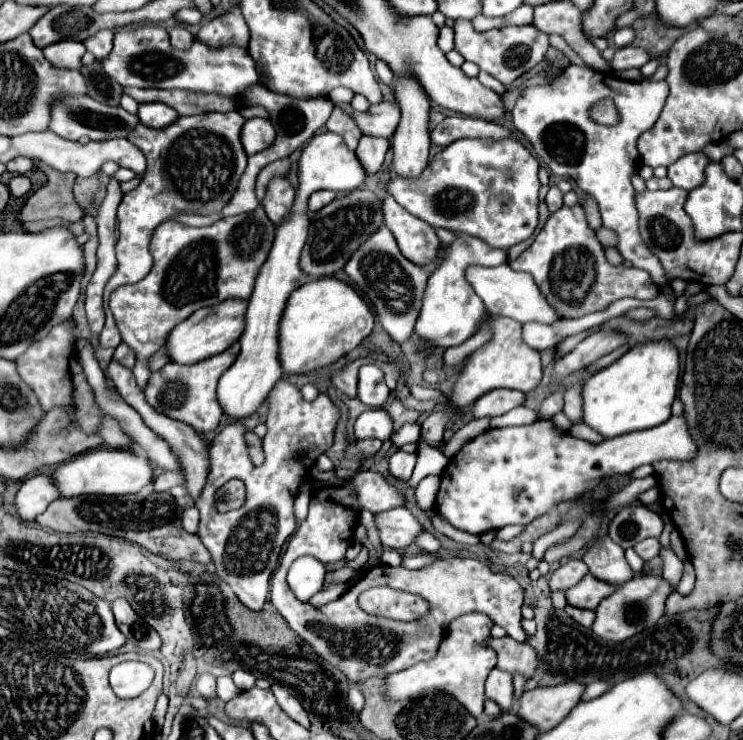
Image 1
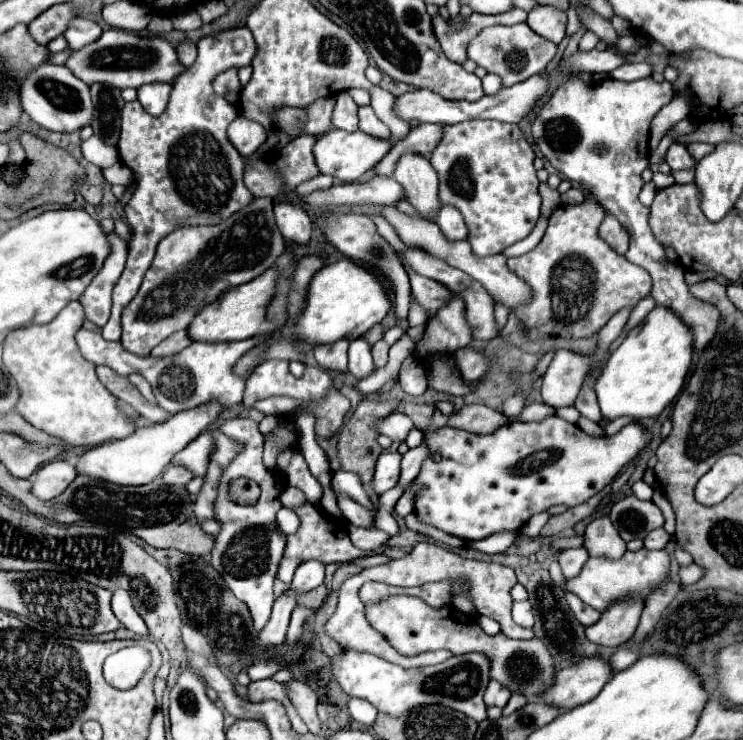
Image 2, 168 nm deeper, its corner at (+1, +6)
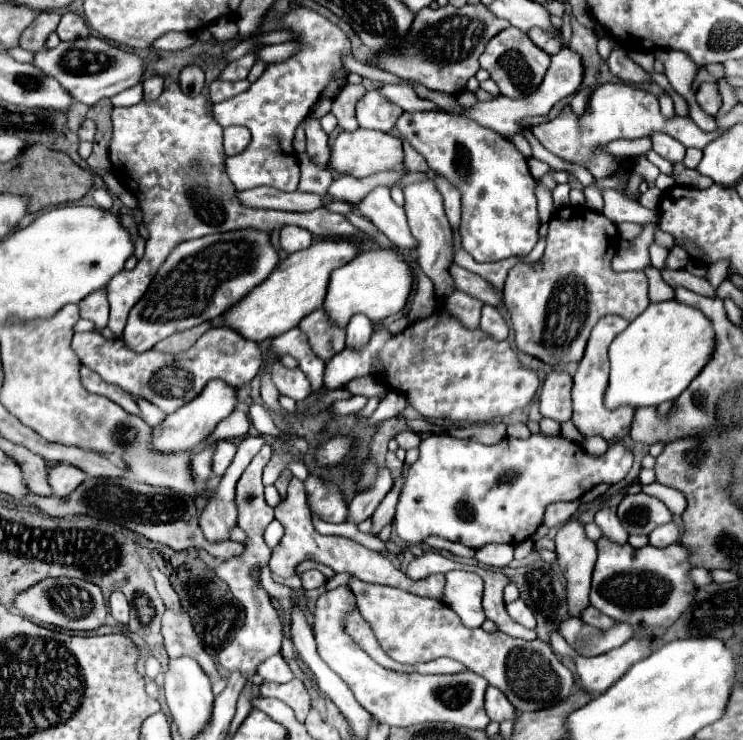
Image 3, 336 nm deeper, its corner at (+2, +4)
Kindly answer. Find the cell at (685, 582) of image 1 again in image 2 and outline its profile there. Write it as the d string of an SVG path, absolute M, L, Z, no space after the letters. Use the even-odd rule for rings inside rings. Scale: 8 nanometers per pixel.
M692 563L690 567L682 567L680 569L680 579L682 579L682 585L694 585L698 583L700 579L704 577L704 569L696 563Z

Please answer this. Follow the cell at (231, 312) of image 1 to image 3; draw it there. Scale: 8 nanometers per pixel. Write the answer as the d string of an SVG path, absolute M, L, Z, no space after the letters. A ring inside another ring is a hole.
M325 239L319 243L313 243L311 247L289 255L283 259L273 273L267 277L267 281L259 283L243 301L237 301L227 313L223 313L223 325L237 331L241 337L249 341L265 341L279 337L293 327L299 325L303 317L313 313L315 309L321 309L329 275L333 269L349 263L357 255L357 243L347 239Z

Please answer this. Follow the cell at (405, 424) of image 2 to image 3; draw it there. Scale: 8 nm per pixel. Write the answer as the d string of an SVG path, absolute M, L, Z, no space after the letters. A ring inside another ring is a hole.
M401 431L395 439L397 439L399 447L403 447L405 451L411 447L419 447L419 443L421 443L421 437L415 431Z

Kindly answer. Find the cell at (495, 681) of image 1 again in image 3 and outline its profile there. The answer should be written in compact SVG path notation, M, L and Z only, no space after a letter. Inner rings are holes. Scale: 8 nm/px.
M489 687L485 693L485 711L491 717L491 721L501 723L503 719L511 719L515 717L515 707L507 701L507 697L499 691Z

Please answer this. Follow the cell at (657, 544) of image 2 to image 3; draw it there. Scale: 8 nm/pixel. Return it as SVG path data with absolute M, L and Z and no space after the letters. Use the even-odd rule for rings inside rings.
M667 523L663 527L657 527L649 535L649 543L653 547L667 547L671 543L679 541L679 527L675 523Z

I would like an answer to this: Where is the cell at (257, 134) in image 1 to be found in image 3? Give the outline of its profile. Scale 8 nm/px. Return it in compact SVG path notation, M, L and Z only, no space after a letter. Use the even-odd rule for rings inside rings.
M227 127L225 129L225 153L237 155L245 151L245 147L251 143L251 133L247 127Z

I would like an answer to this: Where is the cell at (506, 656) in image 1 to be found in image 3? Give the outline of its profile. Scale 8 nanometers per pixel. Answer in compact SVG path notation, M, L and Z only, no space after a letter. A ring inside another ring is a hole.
M357 577L349 581L349 589L355 593L357 607L363 619L371 625L383 651L399 663L421 663L437 657L451 657L485 677L489 685L501 689L519 711L547 709L563 701L575 685L573 673L563 667L553 649L541 639L523 641L501 631L485 633L481 627L465 627L459 621L459 615L437 599L419 597L395 587L363 583Z

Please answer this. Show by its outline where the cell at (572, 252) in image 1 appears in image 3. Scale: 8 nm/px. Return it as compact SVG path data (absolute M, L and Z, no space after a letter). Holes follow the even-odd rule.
M563 207L555 211L549 221L547 233L547 247L539 261L535 263L517 263L509 269L505 289L503 289L503 303L511 315L513 331L515 331L515 345L519 351L533 355L549 365L581 361L585 353L585 345L589 339L591 329L595 327L597 319L605 315L621 315L627 321L633 321L641 315L647 305L647 277L643 271L629 271L629 273L615 273L611 269L611 260L617 253L619 234L603 213L591 211L587 207Z

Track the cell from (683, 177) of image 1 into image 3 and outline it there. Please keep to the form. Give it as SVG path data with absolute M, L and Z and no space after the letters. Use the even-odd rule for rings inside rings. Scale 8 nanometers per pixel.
M653 133L651 139L653 139L653 151L659 153L663 159L667 159L671 163L681 163L683 161L685 147L677 139L673 139L665 133Z

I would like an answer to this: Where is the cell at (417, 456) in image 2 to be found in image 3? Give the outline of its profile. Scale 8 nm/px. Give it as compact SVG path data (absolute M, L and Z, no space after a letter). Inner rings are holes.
M403 465L403 473L395 479L395 485L393 485L393 489L385 495L385 499L381 501L381 505L377 507L377 511L373 513L373 535L377 535L379 531L381 531L381 527L383 525L387 525L387 523L391 523L393 521L393 517L395 517L395 505L397 505L397 501L399 501L399 489L403 489L403 481L405 481L405 477L407 477L407 469L409 469L411 465Z

